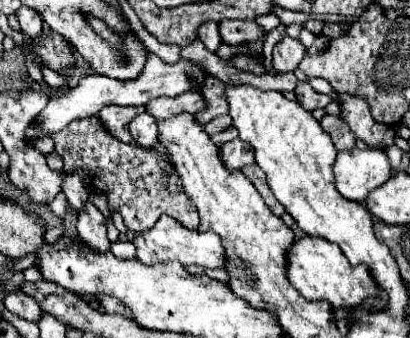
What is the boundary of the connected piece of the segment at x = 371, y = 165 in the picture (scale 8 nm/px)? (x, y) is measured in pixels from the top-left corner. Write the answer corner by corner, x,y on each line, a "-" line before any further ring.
347,150
339,152
335,160
335,186
347,200
365,202
371,190
391,178
387,154
381,150

